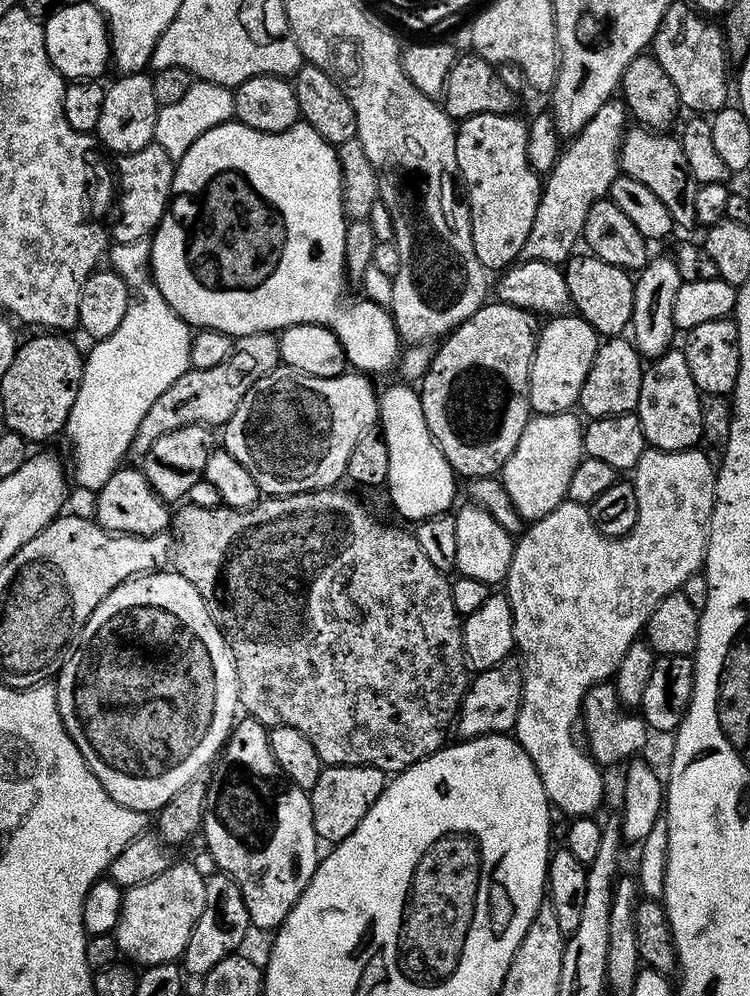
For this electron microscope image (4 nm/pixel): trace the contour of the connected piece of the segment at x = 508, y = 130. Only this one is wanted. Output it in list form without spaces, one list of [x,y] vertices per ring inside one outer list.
[[[474,114],[459,121],[456,129],[456,167],[462,177],[462,188],[470,210],[474,254],[478,254],[478,262],[482,262],[485,270],[504,270],[517,263],[522,246],[530,234],[530,226],[534,226],[534,210],[538,210],[542,180],[528,161],[527,137],[528,125],[523,119],[520,121],[516,114]]]

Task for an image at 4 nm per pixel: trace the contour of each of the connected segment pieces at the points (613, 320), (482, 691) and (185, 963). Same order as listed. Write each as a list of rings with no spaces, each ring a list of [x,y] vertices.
[[[591,254],[580,255],[573,255],[563,265],[566,290],[570,290],[573,309],[601,337],[621,335],[631,325],[634,310],[634,280],[629,269],[619,268]]]
[[[512,658],[503,660],[495,668],[476,672],[471,677],[464,697],[460,699],[458,715],[454,721],[455,735],[457,732],[460,740],[472,740],[476,736],[503,736],[511,733],[518,722],[523,685],[523,675],[518,671],[517,661]]]
[[[213,874],[205,882],[205,909],[190,934],[182,955],[182,967],[189,977],[203,978],[222,959],[235,953],[250,933],[250,921],[242,890],[230,876]]]

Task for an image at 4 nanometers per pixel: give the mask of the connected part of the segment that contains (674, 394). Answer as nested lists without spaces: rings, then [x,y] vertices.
[[[669,350],[647,365],[640,383],[635,414],[642,422],[644,443],[657,452],[687,452],[704,440],[704,404],[702,394],[690,378],[683,351]]]

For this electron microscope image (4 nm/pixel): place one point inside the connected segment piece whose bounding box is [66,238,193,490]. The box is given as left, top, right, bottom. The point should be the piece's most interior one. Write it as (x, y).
(124, 376)

